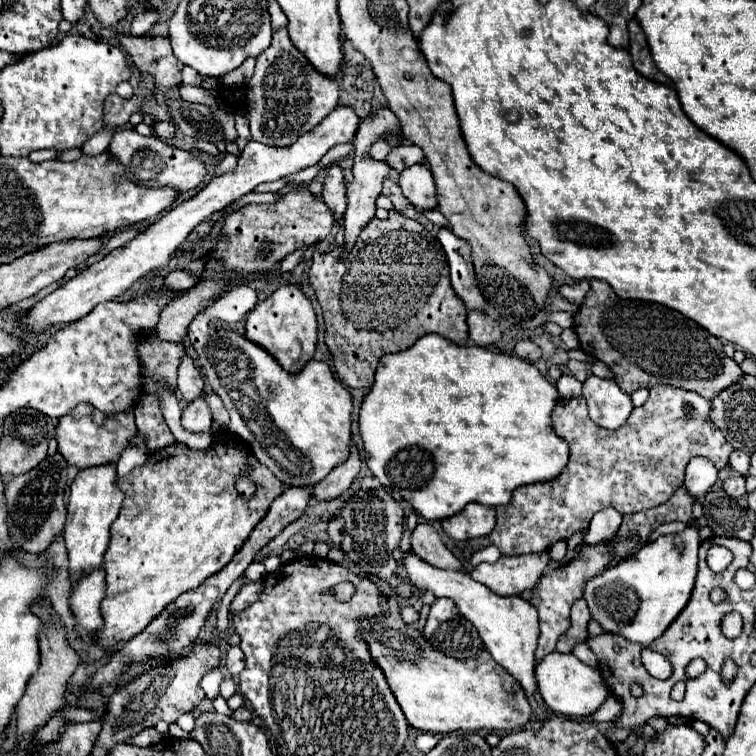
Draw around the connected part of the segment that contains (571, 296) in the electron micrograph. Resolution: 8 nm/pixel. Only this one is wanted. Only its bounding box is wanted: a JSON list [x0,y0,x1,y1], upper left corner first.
[559,280,589,306]

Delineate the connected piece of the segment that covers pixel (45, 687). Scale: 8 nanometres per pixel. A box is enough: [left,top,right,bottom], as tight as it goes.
[17,598,79,740]

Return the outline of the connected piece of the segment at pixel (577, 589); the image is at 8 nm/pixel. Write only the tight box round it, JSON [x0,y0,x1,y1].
[531,488,695,660]

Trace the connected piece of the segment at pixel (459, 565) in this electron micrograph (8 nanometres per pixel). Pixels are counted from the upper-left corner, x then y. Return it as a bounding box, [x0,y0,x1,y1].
[411,524,465,570]

